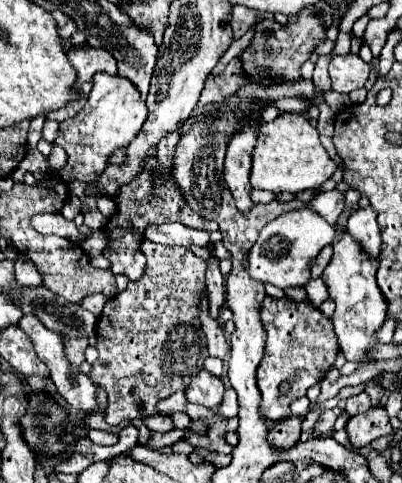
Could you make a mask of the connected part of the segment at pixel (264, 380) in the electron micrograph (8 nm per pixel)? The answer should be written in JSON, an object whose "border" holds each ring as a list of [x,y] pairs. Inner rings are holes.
{"border":[[[268,295],[262,301],[260,313],[262,313],[262,323],[266,325],[266,331],[268,331],[264,357],[256,373],[258,389],[262,393],[260,415],[268,421],[278,423],[290,417],[292,401],[304,397],[312,385],[324,379],[326,371],[336,363],[340,345],[338,345],[332,321],[320,309],[316,309],[308,299],[294,301],[290,297],[274,299]],[[284,381],[292,383],[290,393],[280,393],[280,383]]]}

